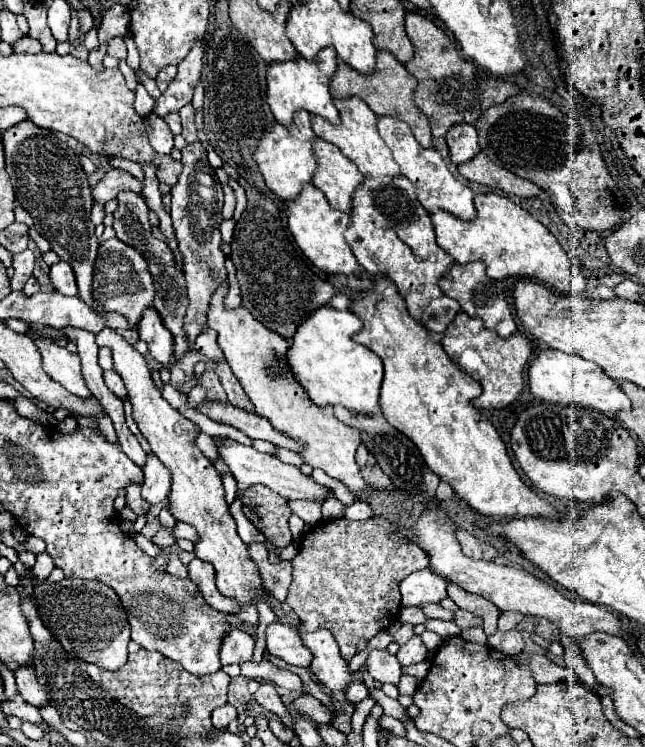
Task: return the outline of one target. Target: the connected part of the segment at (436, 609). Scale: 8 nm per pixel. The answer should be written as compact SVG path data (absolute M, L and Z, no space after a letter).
M437 603L423 605L421 609L423 609L423 613L425 613L427 617L433 617L433 619L443 619L443 621L451 621L451 619L453 619L453 613L447 611L447 609L443 609L443 607L437 605Z

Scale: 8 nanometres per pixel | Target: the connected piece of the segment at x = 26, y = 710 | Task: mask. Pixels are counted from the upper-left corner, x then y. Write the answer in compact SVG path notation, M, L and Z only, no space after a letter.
M17 695L15 699L4 700L1 702L1 711L5 715L15 715L19 719L25 719L25 721L33 721L33 723L39 723L39 725L45 725L47 731L51 731L51 727L43 721L39 709L33 709L31 705L25 705L25 701Z

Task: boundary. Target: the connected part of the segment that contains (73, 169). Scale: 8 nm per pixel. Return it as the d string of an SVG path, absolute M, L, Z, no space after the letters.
M21 121L19 125L3 131L3 147L5 171L13 181L17 203L33 217L35 229L51 243L51 249L73 267L81 301L97 313L107 315L107 311L93 297L93 265L99 239L89 219L93 205L91 187L77 153L53 131L41 129L31 121Z

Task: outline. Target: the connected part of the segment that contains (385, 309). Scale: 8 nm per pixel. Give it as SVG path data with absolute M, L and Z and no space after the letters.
M387 277L375 279L371 291L359 293L353 299L351 311L357 313L359 319L363 321L363 329L361 333L355 335L355 341L375 351L385 365L385 377L379 397L379 405L385 419L417 445L419 453L423 455L423 461L429 465L433 473L437 473L443 481L447 481L471 509L493 521L511 521L521 517L561 519L561 513L549 501L541 499L533 489L529 489L523 483L523 479L519 477L519 473L511 463L511 457L499 433L495 431L491 421L471 405L471 399L481 395L481 385L447 357L441 343L433 341L431 333L419 321L413 321L405 301L401 299L395 285Z

